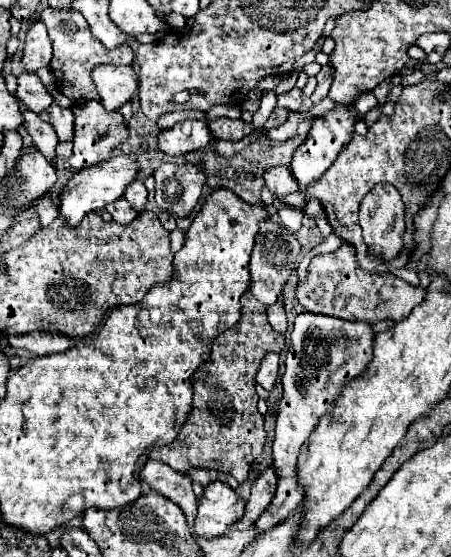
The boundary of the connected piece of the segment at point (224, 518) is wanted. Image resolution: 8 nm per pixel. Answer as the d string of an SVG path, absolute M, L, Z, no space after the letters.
M214 481L204 489L204 497L198 503L198 517L194 523L194 533L196 537L206 537L206 539L214 539L214 537L222 537L226 535L226 531L230 529L232 523L236 523L238 519L242 519L244 515L244 507L246 501L226 483L222 481Z

